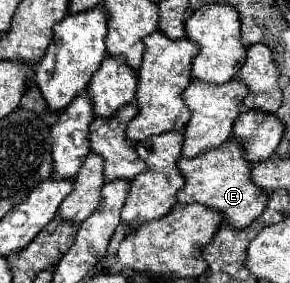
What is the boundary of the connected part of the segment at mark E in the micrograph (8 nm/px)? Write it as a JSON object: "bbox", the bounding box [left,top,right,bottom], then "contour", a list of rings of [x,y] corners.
{"bbox":[176,138,268,228],"contour":[[[228,138],[218,150],[210,150],[198,158],[180,158],[178,170],[184,174],[184,186],[178,190],[176,200],[180,204],[204,204],[216,210],[224,224],[246,228],[262,214],[268,200],[268,194],[250,182],[250,168],[240,142],[234,138]]]}

